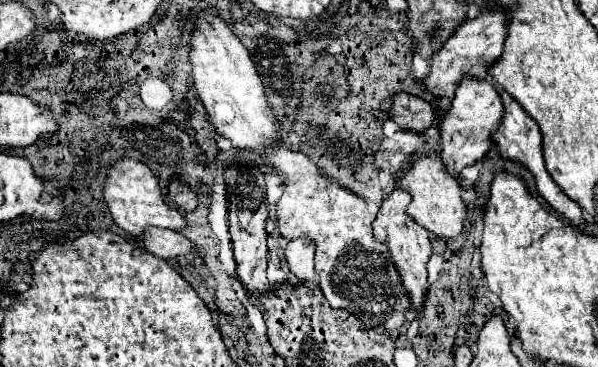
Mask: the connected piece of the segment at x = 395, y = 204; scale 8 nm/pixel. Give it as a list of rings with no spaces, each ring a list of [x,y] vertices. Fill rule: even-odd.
[[[393,188],[385,202],[381,204],[381,210],[377,214],[377,220],[373,222],[375,230],[375,240],[383,242],[391,250],[391,258],[401,272],[403,286],[411,296],[411,308],[421,310],[427,294],[427,262],[431,258],[431,242],[429,242],[429,232],[423,230],[411,216],[407,216],[407,202],[411,202],[411,194],[405,190]]]

